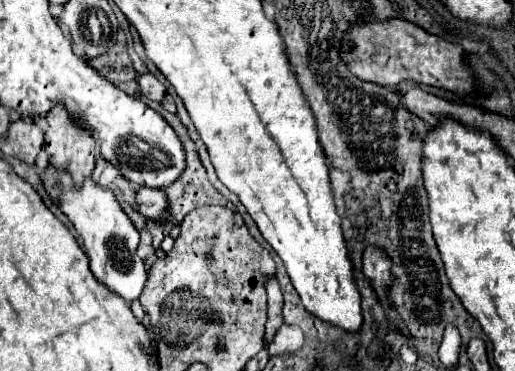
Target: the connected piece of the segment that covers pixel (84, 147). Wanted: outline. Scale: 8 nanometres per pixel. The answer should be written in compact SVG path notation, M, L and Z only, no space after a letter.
M52 109L48 113L48 131L44 149L48 163L58 171L70 173L76 187L84 185L86 177L92 175L96 163L96 143L88 133L80 133L64 109Z

